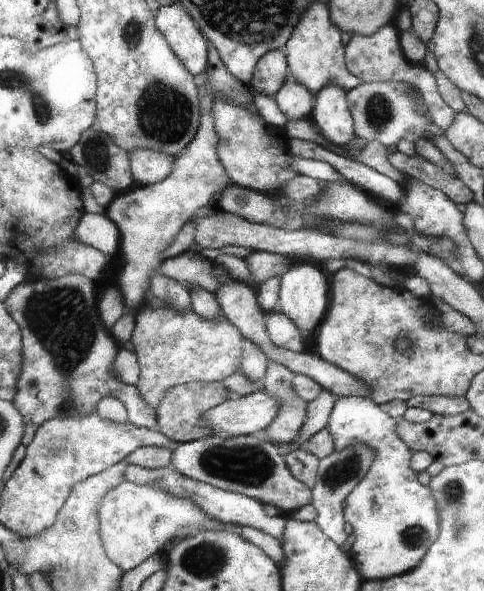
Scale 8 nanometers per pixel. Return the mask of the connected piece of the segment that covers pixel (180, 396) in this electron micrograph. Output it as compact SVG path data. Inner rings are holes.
M221 381L183 383L169 388L157 406L158 431L177 443L187 443L212 434L213 430L209 426L201 426L201 414L226 402L229 397Z

